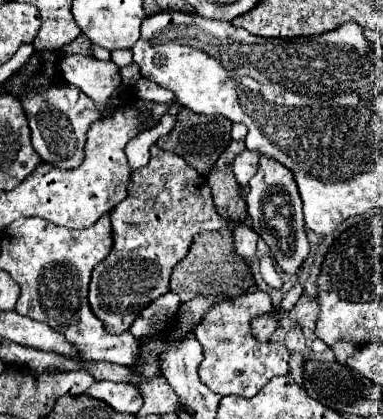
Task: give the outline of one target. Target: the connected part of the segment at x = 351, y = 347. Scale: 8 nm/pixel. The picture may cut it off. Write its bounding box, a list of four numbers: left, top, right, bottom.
[329,338,357,364]

